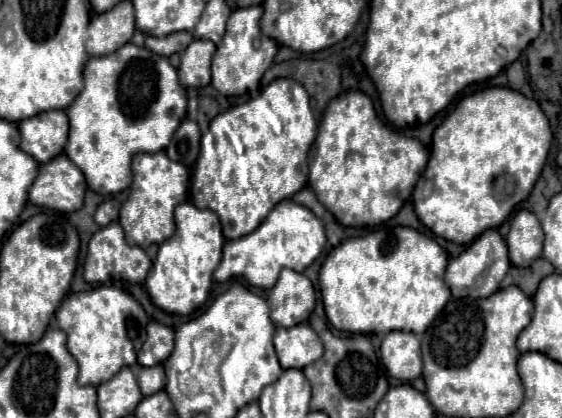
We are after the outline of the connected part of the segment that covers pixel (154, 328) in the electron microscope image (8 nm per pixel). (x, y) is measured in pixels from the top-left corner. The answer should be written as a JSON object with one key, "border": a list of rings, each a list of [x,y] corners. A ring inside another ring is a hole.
{"border":[[[151,321],[147,325],[147,339],[139,351],[139,361],[143,365],[143,357],[153,357],[153,361],[159,365],[163,363],[173,351],[173,329],[165,327],[157,321]]]}

